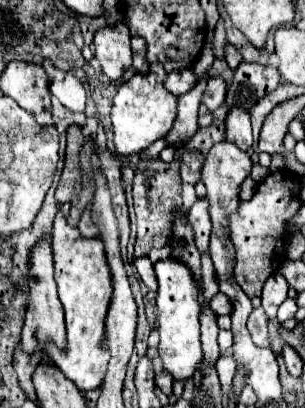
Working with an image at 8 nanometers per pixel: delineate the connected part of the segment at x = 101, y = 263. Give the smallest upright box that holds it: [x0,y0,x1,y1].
[47,204,111,392]

